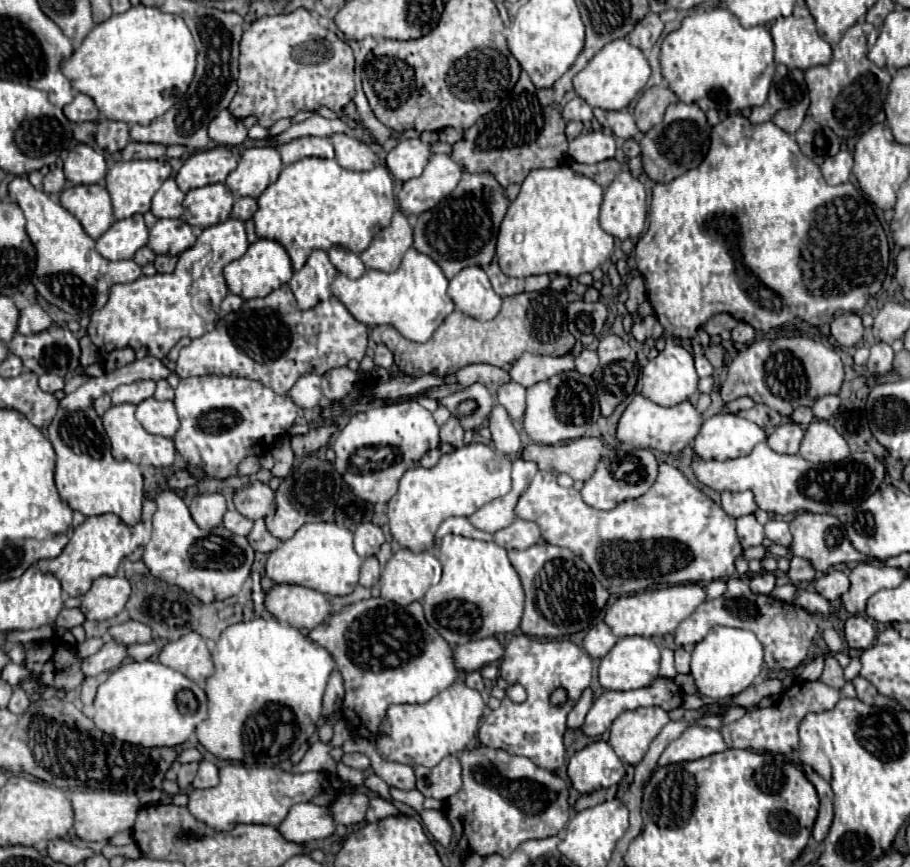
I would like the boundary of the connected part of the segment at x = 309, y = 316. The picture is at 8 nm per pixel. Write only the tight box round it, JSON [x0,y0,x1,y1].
[175,285,367,395]

